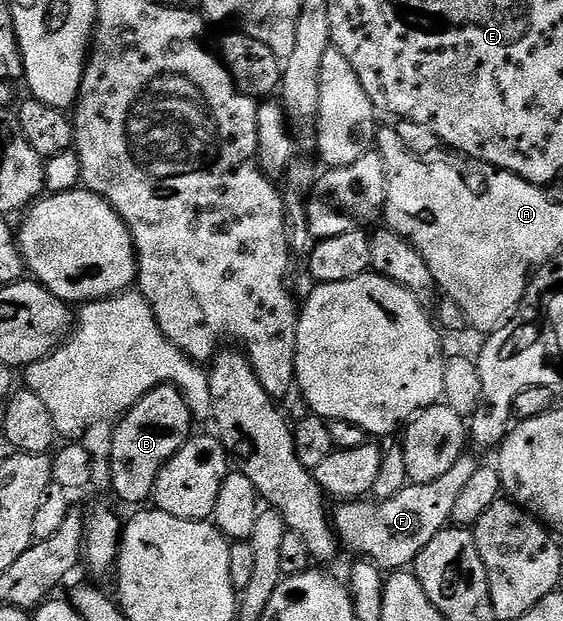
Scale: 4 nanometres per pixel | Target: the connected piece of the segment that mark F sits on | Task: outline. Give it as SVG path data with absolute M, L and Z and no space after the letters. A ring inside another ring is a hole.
M462 455L455 463L455 467L451 467L451 471L447 471L447 475L443 475L443 479L435 479L431 483L422 485L410 483L405 486L403 491L399 491L399 495L386 501L358 499L338 504L337 513L335 509L331 521L335 526L340 544L344 548L346 545L351 552L357 553L353 555L360 555L362 558L372 561L382 571L401 571L412 566L416 562L419 551L423 551L423 547L427 547L427 543L431 543L431 539L435 539L435 535L439 535L439 531L452 522L455 502L459 500L464 485L471 480L471 475L475 475L475 471L479 467L479 461L469 456Z

